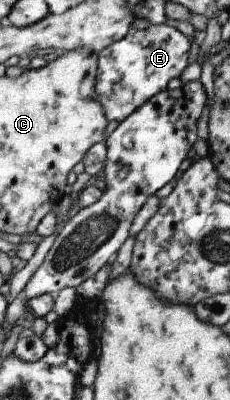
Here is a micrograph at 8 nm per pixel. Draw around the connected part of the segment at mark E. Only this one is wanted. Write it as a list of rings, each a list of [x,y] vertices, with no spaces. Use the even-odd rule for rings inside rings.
[[[151,24],[148,28],[137,30],[129,28],[127,33],[119,40],[110,43],[107,47],[98,51],[96,59],[95,91],[97,99],[104,111],[107,121],[125,119],[133,110],[145,103],[151,96],[159,93],[167,87],[169,79],[179,78],[181,71],[187,65],[191,43],[186,35],[183,35],[175,26],[165,24]]]

